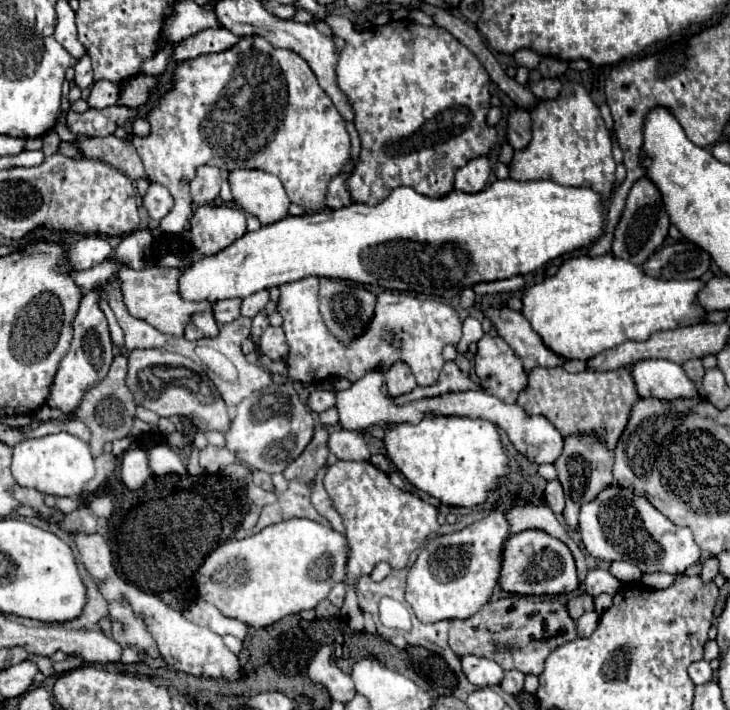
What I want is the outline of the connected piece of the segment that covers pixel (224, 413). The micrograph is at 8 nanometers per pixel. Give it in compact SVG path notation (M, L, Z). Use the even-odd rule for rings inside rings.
M132 350L130 362L128 362L128 374L126 374L126 386L134 396L136 406L144 406L160 416L186 416L204 430L218 430L226 432L230 428L230 416L228 408L208 378L206 384L206 372L200 364L192 362L190 358L184 358L180 354L162 352L162 350Z

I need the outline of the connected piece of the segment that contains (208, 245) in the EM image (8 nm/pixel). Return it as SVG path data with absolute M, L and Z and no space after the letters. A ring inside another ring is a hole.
M200 206L190 224L192 244L204 256L220 252L246 232L244 212L228 206Z

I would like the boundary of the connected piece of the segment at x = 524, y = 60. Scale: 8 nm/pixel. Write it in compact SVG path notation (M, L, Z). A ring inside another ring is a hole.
M516 50L514 52L514 60L516 60L516 64L526 66L528 70L532 70L532 68L538 68L540 56L534 50Z

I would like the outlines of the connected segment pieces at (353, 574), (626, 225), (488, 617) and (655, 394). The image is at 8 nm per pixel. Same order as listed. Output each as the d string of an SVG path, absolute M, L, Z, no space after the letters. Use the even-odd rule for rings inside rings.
M338 460L334 466L326 468L324 488L346 528L348 584L356 584L360 576L370 574L378 562L388 562L394 570L406 568L410 554L440 528L436 508L422 502L412 492L396 488L390 478L370 462Z
M642 176L632 186L632 190L630 190L630 194L626 198L626 206L624 206L622 218L620 218L618 226L616 226L610 254L640 266L640 264L646 262L646 258L652 252L656 252L664 244L664 240L668 236L668 228L670 228L670 216L668 216L668 212L664 208L662 194L648 176Z
M506 596L486 602L478 614L466 620L449 621L448 644L458 656L482 656L502 666L502 670L515 668L536 676L544 670L544 660L552 650L576 638L576 624L566 608L546 596Z
M640 360L632 370L638 394L672 402L678 398L702 398L698 386L690 382L680 364L670 360Z

